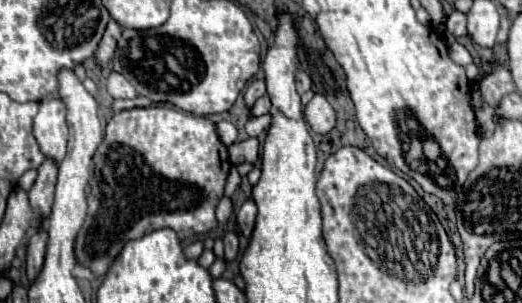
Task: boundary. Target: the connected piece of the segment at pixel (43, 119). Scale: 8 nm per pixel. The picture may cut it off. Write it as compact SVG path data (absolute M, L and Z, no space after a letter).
M50 96L40 102L40 110L34 118L34 136L44 156L54 158L56 162L60 162L66 156L66 106L62 106L62 100L58 96Z

